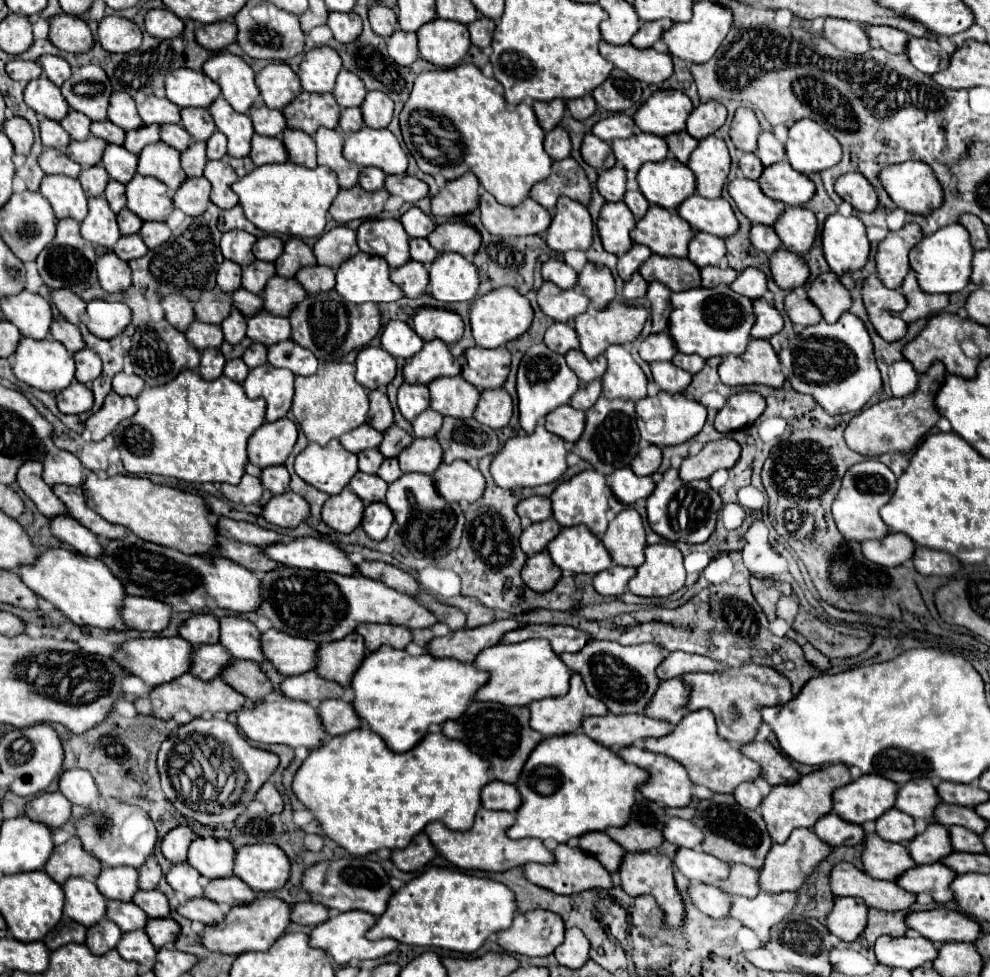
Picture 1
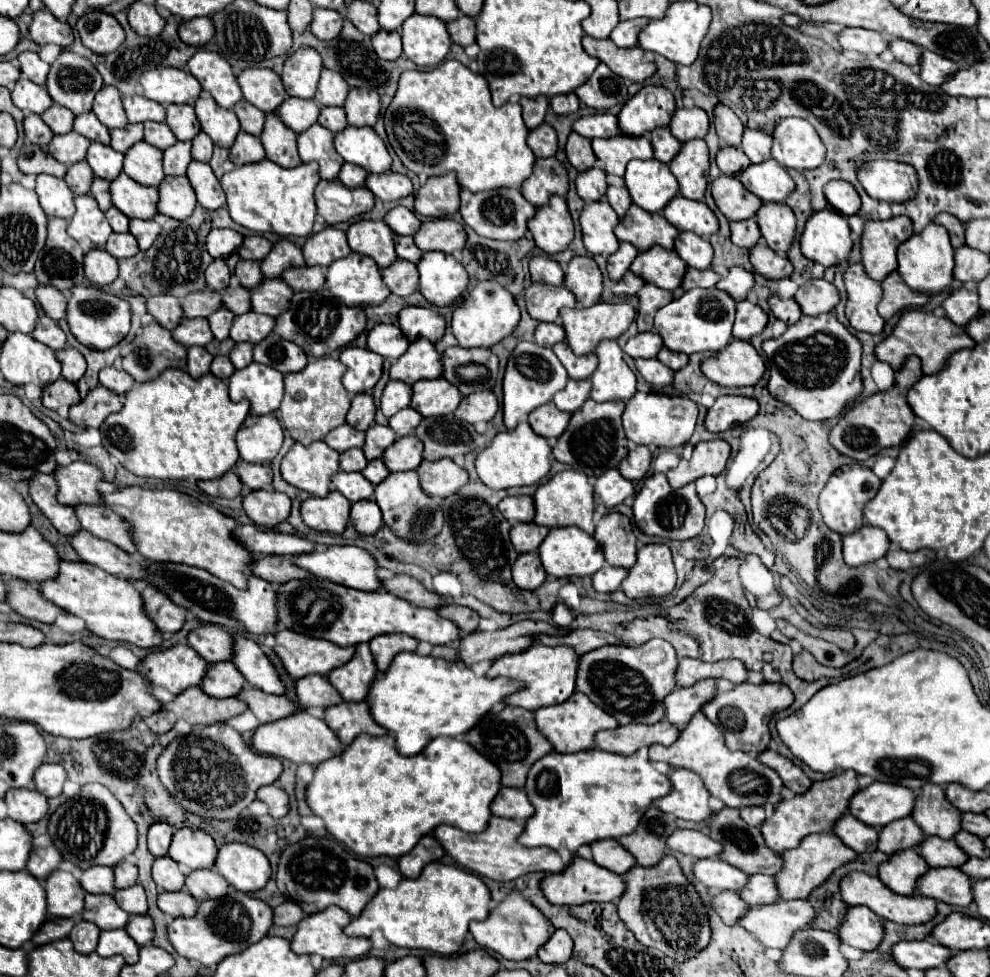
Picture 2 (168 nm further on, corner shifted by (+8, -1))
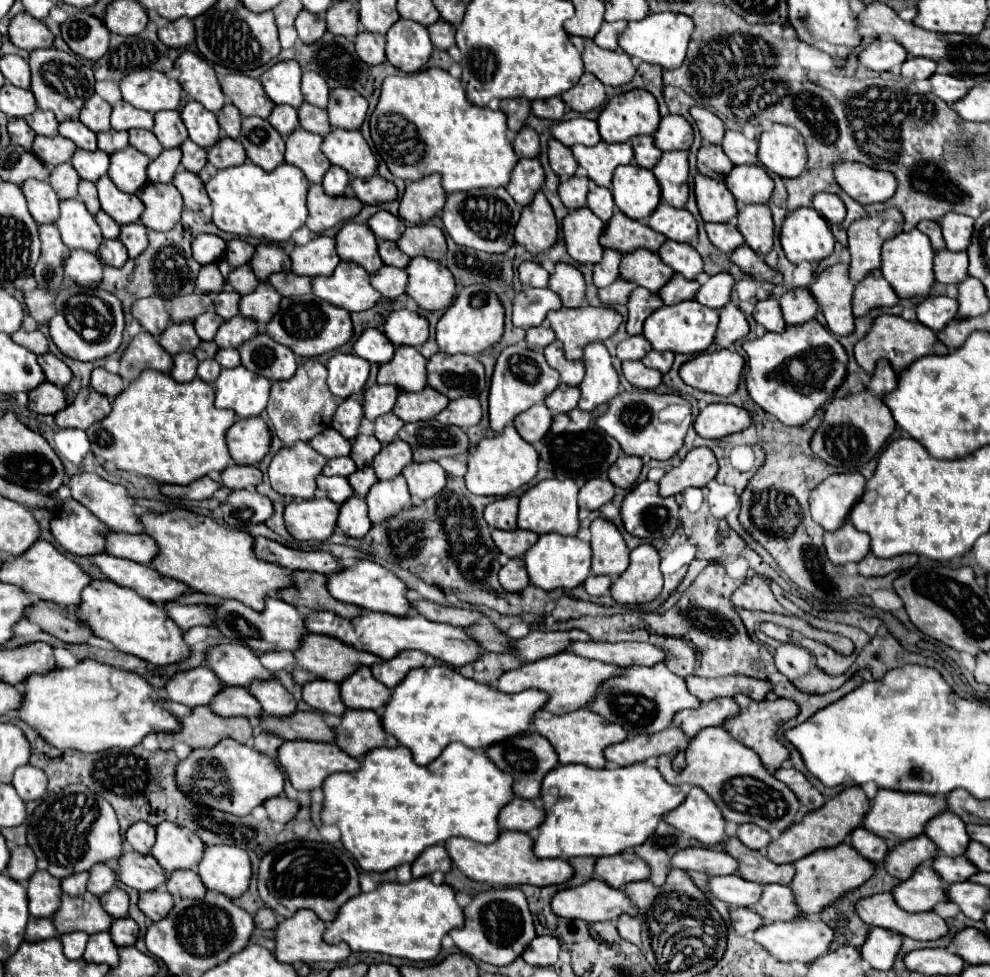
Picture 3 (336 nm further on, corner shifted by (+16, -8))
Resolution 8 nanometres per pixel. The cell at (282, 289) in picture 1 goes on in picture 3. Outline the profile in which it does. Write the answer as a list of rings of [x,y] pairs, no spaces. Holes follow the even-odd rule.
[[[260,282],[252,294],[244,294],[240,300],[240,314],[256,320],[260,326],[266,326],[270,318],[278,312],[282,296],[268,284]]]

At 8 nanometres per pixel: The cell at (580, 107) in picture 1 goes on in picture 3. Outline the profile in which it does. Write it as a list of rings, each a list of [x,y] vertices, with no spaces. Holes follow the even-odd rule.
[[[560,98],[534,100],[534,102],[532,102],[532,114],[538,116],[538,118],[562,120],[562,116],[564,116],[564,102],[562,102]]]

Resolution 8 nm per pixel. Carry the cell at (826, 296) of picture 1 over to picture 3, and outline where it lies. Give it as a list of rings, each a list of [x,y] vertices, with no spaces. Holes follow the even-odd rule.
[[[792,288],[780,298],[780,308],[786,324],[804,324],[818,312],[818,304],[808,288]]]

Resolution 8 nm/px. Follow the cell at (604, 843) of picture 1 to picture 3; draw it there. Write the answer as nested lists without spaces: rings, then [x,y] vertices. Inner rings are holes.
[[[622,852],[618,856],[604,856],[596,862],[596,878],[622,890],[630,882],[640,882],[650,878],[648,864],[634,852]]]

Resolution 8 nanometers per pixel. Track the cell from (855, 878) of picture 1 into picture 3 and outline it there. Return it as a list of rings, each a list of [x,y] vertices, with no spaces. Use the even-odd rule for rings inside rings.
[[[874,894],[870,898],[864,898],[856,904],[856,912],[858,916],[870,924],[870,926],[880,926],[880,928],[886,928],[886,930],[892,930],[896,934],[902,934],[906,938],[912,938],[912,940],[938,940],[942,936],[948,934],[948,924],[936,914],[936,912],[922,912],[922,914],[908,914],[904,912],[892,894]]]

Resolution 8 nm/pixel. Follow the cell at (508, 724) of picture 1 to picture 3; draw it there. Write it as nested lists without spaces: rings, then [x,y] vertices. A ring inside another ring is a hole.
[[[536,732],[530,736],[518,736],[518,738],[494,744],[486,750],[486,754],[502,772],[510,772],[514,776],[514,794],[528,800],[536,800],[540,796],[540,780],[544,780],[544,776],[558,766],[558,754],[554,746]]]

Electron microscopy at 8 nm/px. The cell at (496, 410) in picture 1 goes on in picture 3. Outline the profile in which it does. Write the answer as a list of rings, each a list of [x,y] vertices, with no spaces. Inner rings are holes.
[[[460,398],[460,400],[450,400],[450,404],[436,416],[438,422],[442,424],[454,424],[460,428],[468,428],[480,422],[482,408],[478,398]]]

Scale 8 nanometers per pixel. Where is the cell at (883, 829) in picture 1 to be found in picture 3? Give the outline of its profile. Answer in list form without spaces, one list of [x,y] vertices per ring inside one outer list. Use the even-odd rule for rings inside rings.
[[[926,834],[908,840],[906,844],[894,846],[892,852],[888,852],[884,868],[898,880],[908,880],[914,870],[924,864],[924,862],[932,862],[938,856],[938,848],[936,844],[932,844],[932,840],[928,840]]]

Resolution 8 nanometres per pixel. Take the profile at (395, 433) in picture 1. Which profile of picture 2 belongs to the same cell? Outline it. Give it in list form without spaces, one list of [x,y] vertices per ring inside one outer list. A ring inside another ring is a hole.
[[[374,423],[368,431],[366,431],[366,445],[364,445],[364,455],[368,461],[382,457],[382,453],[396,441],[396,433],[392,433],[392,429]]]

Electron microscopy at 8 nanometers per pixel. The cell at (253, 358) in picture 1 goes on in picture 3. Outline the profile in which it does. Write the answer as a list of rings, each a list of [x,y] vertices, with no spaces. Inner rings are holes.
[[[228,348],[228,350],[218,350],[214,360],[222,366],[222,368],[236,368],[240,364],[240,354],[236,348]]]

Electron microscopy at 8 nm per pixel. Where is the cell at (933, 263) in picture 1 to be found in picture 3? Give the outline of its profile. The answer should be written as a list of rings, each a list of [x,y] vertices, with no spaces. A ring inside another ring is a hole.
[[[918,228],[910,232],[900,232],[898,236],[886,240],[882,244],[882,266],[880,272],[888,280],[888,284],[896,290],[900,298],[914,298],[914,296],[928,296],[934,284],[934,250],[930,246],[928,236],[924,236]]]

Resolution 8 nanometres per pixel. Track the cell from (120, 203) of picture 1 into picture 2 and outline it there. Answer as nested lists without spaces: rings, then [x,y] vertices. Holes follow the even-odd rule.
[[[96,177],[94,183],[92,183],[90,193],[94,195],[94,199],[98,201],[98,205],[100,205],[102,211],[108,211],[108,209],[112,207],[112,199],[110,199],[110,181],[104,181],[104,179]]]

